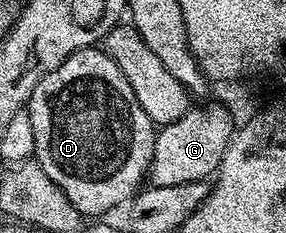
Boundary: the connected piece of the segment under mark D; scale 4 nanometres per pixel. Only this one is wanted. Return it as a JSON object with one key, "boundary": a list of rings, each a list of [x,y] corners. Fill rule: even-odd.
{"boundary":[[[97,46],[85,47],[69,55],[59,67],[52,69],[52,73],[43,77],[36,89],[32,89],[28,110],[37,163],[48,177],[52,177],[52,181],[56,181],[56,185],[60,185],[68,201],[72,201],[82,216],[105,216],[102,215],[105,211],[121,203],[129,204],[139,194],[154,156],[156,124],[144,109],[140,109],[140,101],[136,101],[128,77],[120,73],[120,65],[116,65],[105,50]]]}

